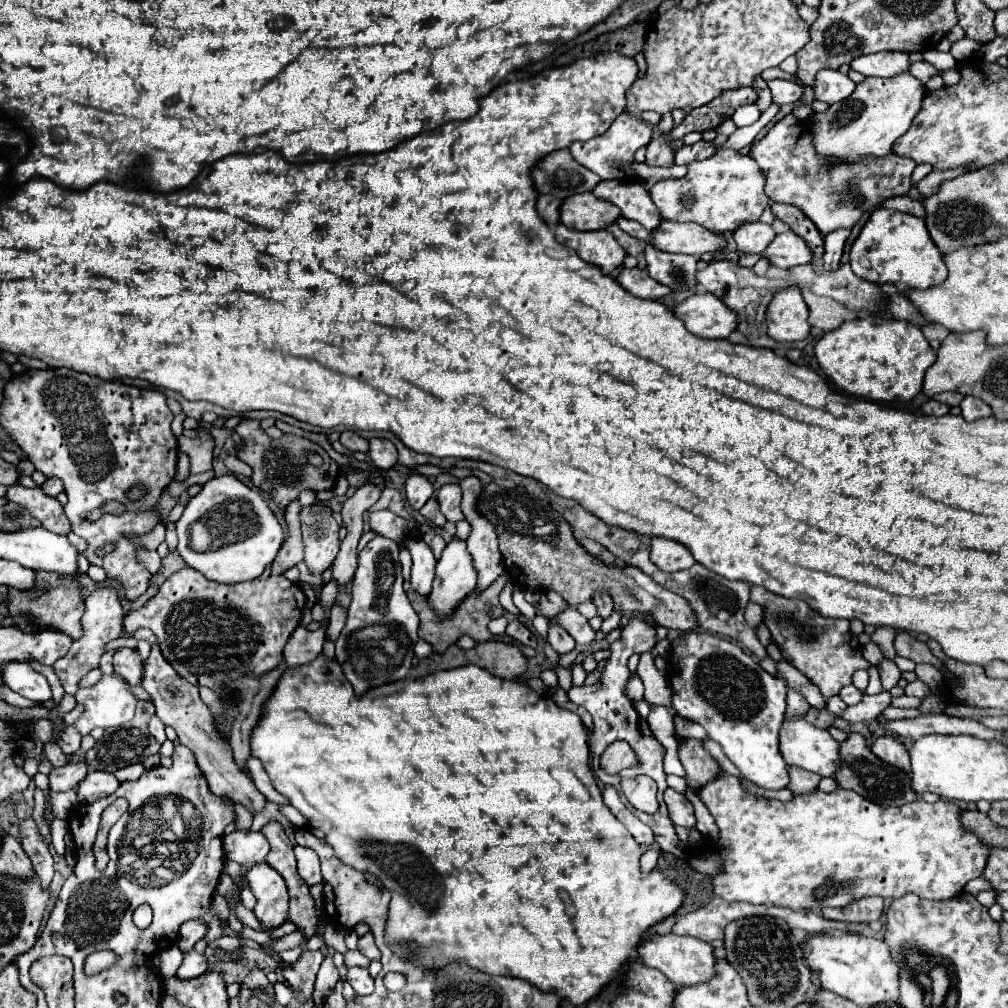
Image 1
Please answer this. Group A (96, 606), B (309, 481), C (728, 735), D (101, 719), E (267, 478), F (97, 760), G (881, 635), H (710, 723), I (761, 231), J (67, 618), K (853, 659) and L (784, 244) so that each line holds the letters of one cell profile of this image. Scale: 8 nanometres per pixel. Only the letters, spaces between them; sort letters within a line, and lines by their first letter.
A
B E
C H
D
F
G
I
J
K
L

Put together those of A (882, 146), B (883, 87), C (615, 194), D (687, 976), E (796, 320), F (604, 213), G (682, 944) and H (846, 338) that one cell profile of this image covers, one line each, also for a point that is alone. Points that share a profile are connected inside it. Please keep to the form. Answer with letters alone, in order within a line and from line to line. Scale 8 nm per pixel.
A B
C
D G
E
F
H

